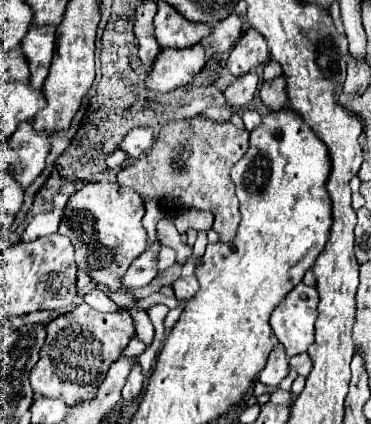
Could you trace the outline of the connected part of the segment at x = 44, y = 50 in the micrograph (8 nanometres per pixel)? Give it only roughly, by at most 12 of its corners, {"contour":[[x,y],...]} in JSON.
{"contour":[[31,24],[21,40],[33,88],[43,88],[55,26]]}

